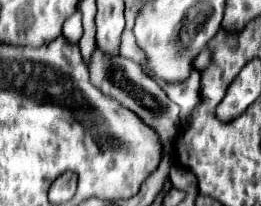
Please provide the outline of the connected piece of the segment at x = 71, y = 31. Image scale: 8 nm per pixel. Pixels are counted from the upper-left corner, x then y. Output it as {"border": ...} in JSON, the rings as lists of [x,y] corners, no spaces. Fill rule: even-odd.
{"border":[[[66,21],[62,27],[62,35],[68,37],[68,41],[78,43],[82,37],[82,21]]]}

